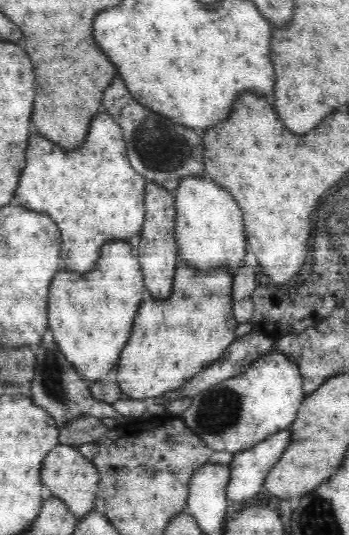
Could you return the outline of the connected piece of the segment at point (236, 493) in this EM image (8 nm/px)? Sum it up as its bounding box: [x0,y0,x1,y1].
[226,429,291,504]

